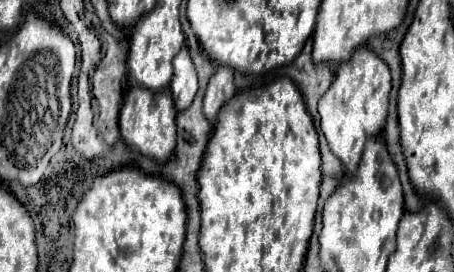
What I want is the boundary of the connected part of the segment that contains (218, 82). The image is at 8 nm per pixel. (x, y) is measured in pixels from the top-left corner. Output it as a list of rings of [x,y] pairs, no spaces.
[[[217,69],[217,73],[211,77],[207,93],[205,93],[205,105],[203,113],[205,117],[215,123],[219,109],[235,95],[235,83],[233,83],[233,71],[231,69]]]

